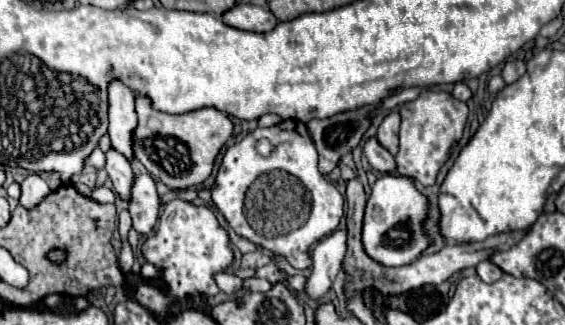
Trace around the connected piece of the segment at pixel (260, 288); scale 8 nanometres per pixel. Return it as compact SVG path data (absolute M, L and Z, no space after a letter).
M252 277L243 282L243 287L251 292L267 292L272 284L265 279Z

